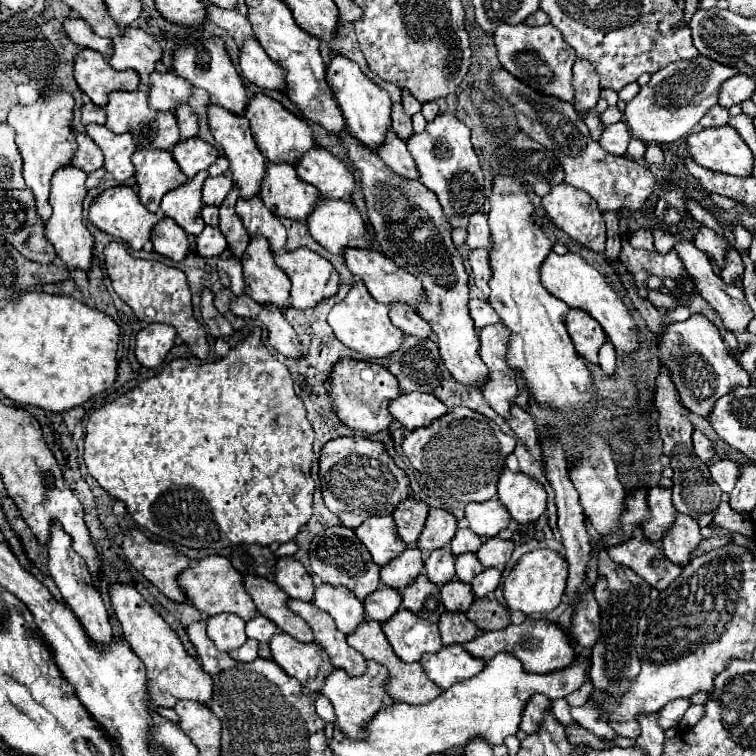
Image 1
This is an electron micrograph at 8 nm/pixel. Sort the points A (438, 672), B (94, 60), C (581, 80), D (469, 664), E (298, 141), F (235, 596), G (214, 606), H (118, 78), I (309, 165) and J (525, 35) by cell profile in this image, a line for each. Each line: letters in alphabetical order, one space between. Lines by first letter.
A D
B H
C
E
F G
I
J

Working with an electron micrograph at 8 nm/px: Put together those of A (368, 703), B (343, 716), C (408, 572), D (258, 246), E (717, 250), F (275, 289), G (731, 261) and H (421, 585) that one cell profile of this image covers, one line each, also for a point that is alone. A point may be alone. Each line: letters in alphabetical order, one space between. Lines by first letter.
A B
C
D F
E
G
H

